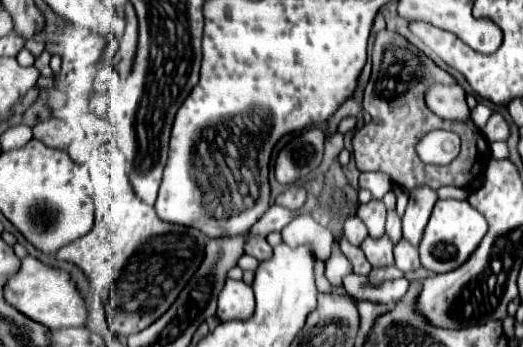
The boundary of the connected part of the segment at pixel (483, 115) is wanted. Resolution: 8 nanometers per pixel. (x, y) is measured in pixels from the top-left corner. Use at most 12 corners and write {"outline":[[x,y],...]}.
{"outline":[[484,103],[472,109],[478,129],[486,127],[492,109]]}

